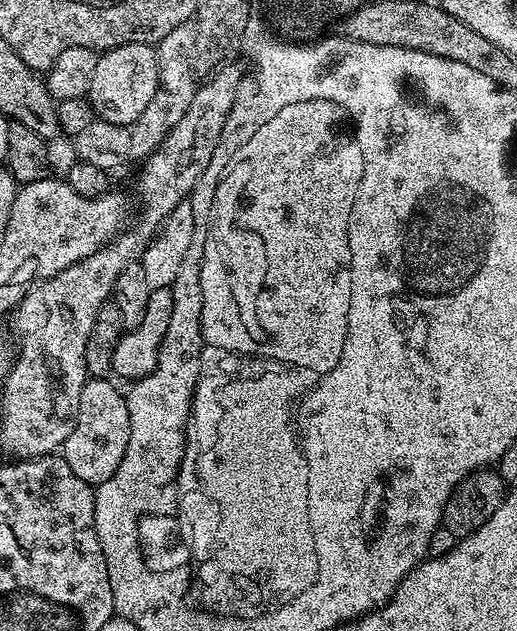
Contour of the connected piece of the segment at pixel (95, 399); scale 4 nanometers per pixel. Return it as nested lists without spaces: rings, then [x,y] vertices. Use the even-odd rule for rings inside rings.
[[[89,379],[85,383],[74,431],[70,431],[62,446],[62,456],[70,463],[70,471],[93,487],[106,483],[106,479],[118,471],[118,463],[122,463],[122,455],[126,455],[126,443],[130,443],[128,398],[110,382],[108,379]]]

